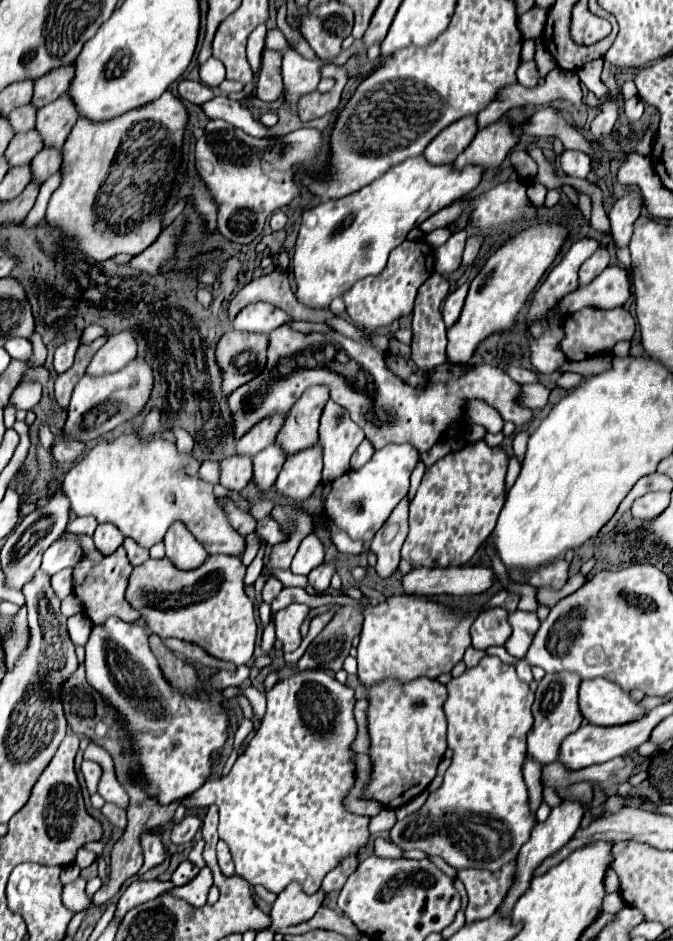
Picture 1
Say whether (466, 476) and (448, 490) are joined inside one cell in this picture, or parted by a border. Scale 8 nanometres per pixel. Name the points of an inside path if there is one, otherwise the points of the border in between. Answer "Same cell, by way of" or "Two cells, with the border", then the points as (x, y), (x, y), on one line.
Same cell, by way of (453, 478)

